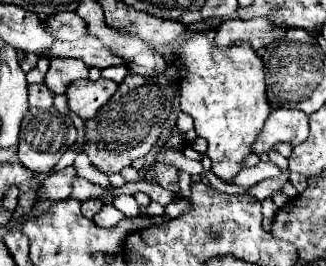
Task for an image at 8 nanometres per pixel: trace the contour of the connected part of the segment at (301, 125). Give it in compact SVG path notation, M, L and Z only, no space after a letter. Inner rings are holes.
M277 107L271 111L267 123L263 125L257 143L255 143L255 153L248 155L245 159L245 168L250 168L260 161L261 153L269 151L275 143L287 141L291 145L303 143L309 137L309 115L297 109L285 109Z

